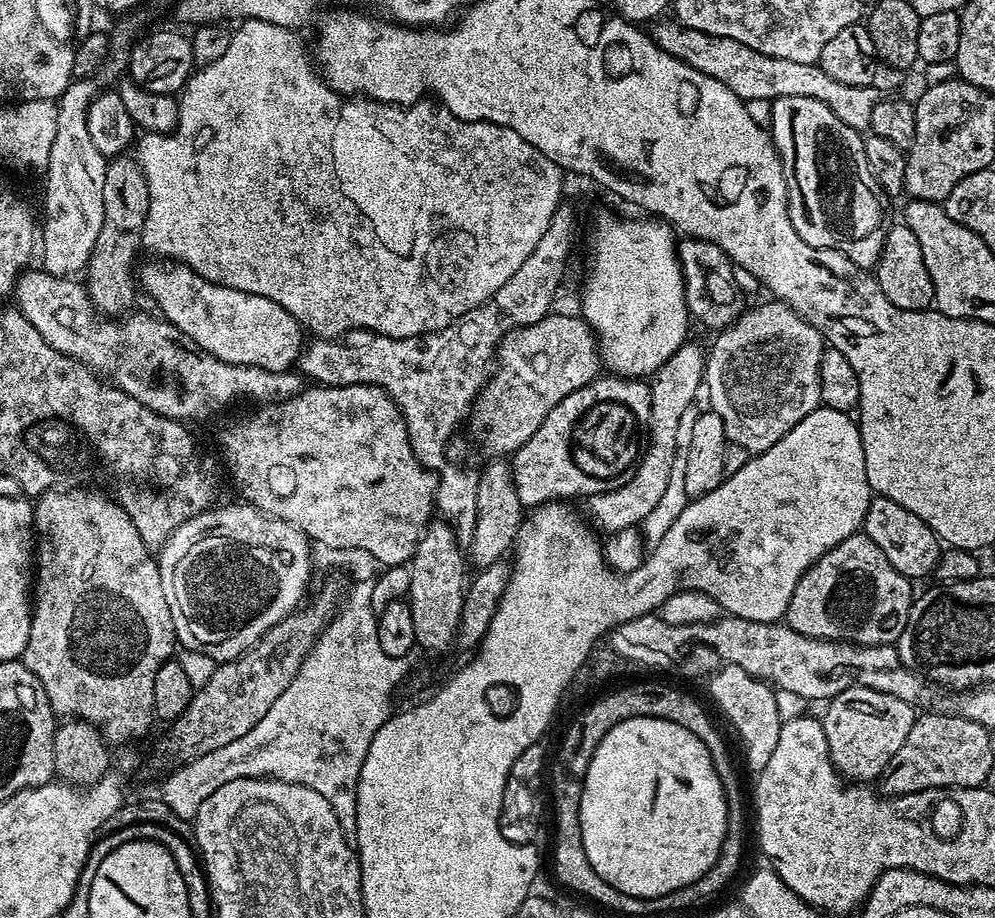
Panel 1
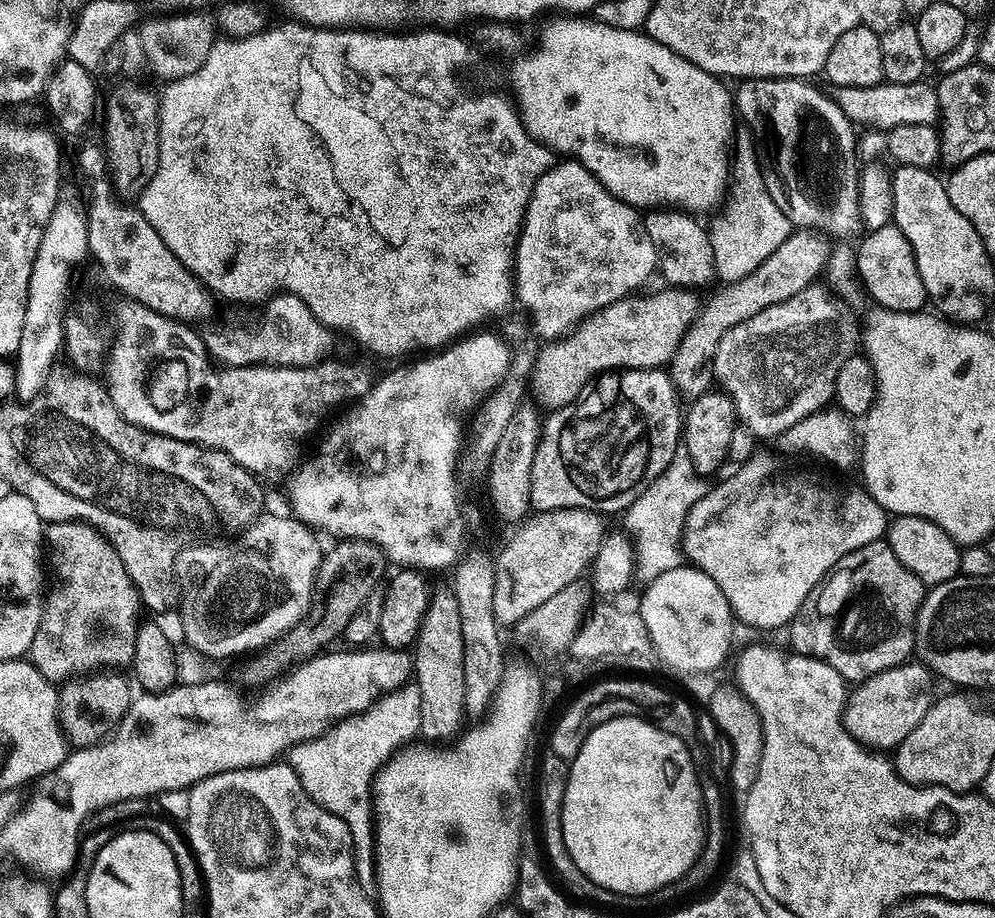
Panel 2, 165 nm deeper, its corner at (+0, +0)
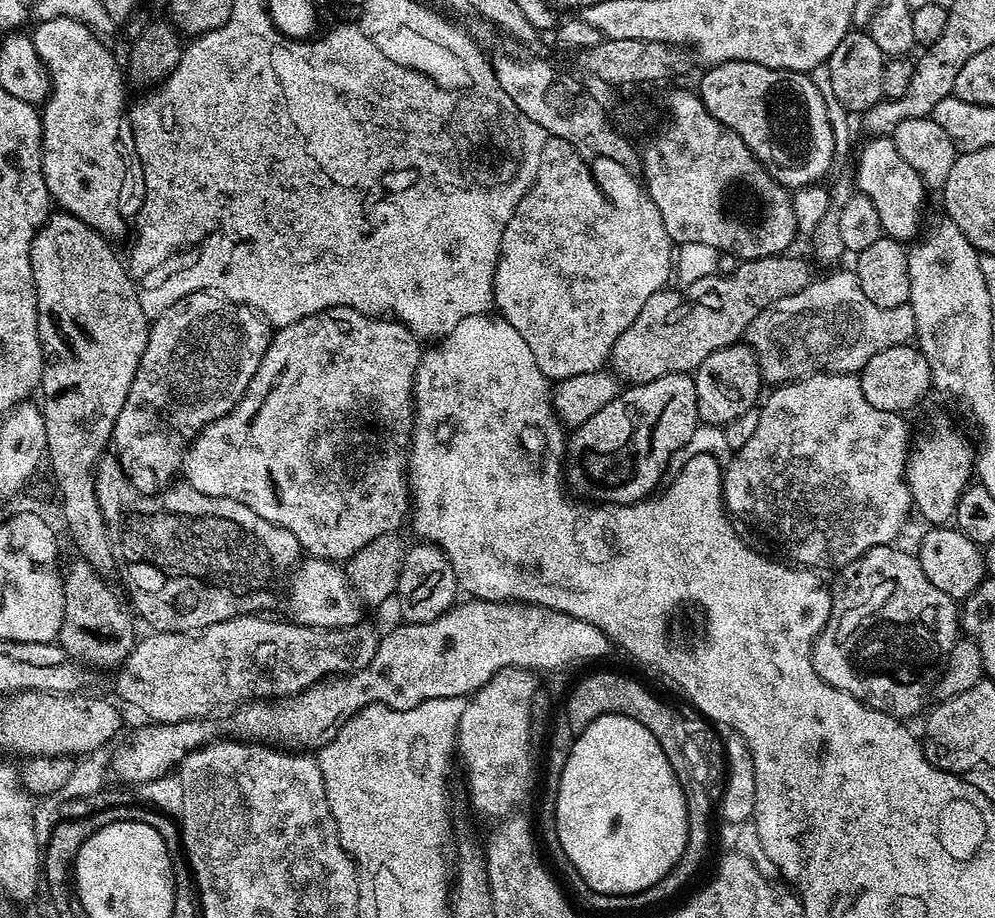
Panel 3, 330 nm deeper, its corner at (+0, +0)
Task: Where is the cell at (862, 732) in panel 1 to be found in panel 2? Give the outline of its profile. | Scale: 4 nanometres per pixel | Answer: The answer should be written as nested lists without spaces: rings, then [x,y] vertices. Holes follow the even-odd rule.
[[[923,662],[912,663],[882,670],[882,674],[861,680],[851,689],[844,709],[844,725],[860,744],[874,750],[894,750],[904,741],[906,734],[926,718],[926,710],[930,710],[937,695],[936,684],[932,681],[934,672]]]

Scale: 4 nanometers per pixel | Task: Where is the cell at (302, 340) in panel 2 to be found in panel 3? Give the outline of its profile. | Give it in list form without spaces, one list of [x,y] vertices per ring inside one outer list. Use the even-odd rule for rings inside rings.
[[[191,292],[185,300],[174,302],[151,321],[148,329],[148,341],[146,342],[146,350],[142,354],[142,362],[138,362],[138,374],[134,374],[134,382],[130,386],[130,394],[126,394],[126,406],[122,406],[122,410],[116,419],[116,425],[112,431],[112,440],[114,444],[120,447],[119,455],[125,460],[133,460],[131,462],[137,469],[147,470],[152,474],[171,477],[173,474],[179,473],[182,468],[182,453],[186,448],[186,440],[184,444],[184,432],[199,430],[205,428],[208,424],[213,424],[218,418],[227,416],[228,411],[238,403],[244,396],[246,386],[250,382],[250,378],[254,378],[254,370],[262,362],[262,358],[268,349],[270,339],[270,325],[263,316],[254,308],[248,307],[246,304],[237,304],[235,300],[230,300],[226,296],[219,295],[214,292]]]

